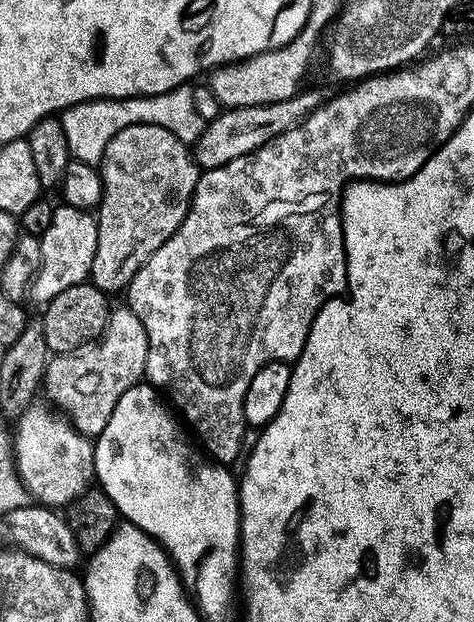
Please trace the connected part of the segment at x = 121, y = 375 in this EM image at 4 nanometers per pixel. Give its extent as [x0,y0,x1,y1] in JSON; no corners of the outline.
[44,307,149,438]

